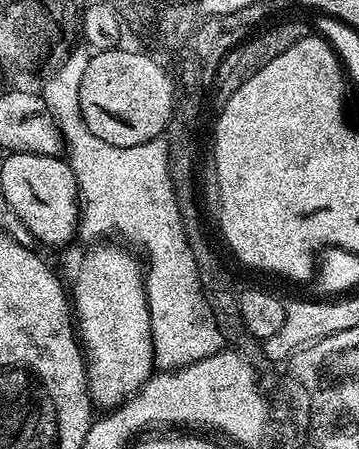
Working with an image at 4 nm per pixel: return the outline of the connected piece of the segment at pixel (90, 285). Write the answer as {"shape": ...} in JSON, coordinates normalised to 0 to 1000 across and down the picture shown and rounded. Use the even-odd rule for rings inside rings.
{"shape":[[[284,541],[248,557],[253,561],[231,577],[212,608],[206,653],[201,650],[201,675],[220,728],[217,746],[242,800],[245,869],[259,900],[267,902],[331,902],[348,889],[365,886],[393,857],[415,851],[432,815],[412,664],[404,661],[393,584],[348,548],[306,543]]]}

